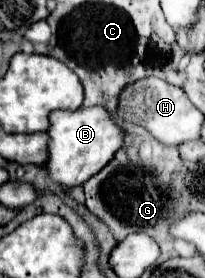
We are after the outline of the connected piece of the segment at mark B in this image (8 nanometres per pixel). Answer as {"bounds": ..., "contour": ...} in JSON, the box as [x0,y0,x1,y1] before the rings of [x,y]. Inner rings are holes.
{"bounds":[46,106,124,188],"contour":[[[88,106],[78,110],[54,110],[50,114],[50,142],[48,152],[50,158],[46,162],[48,174],[54,182],[64,188],[80,186],[94,174],[98,174],[122,148],[124,130],[110,118],[108,110],[102,106]]]}

